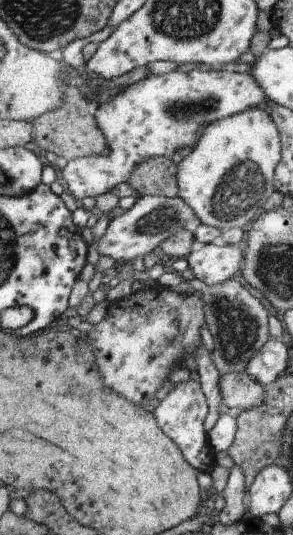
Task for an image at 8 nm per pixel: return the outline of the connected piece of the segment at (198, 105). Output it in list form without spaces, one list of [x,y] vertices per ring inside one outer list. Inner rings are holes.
[[[183,68],[183,72],[175,70],[161,75],[149,75],[143,80],[126,86],[125,92],[121,92],[117,98],[95,106],[94,117],[99,128],[106,133],[109,154],[105,154],[105,156],[97,154],[97,156],[81,157],[68,161],[62,170],[67,192],[78,202],[89,196],[95,198],[102,194],[109,194],[117,184],[129,183],[131,176],[135,174],[135,168],[139,168],[139,164],[143,164],[143,160],[155,158],[155,156],[167,158],[182,148],[197,146],[199,137],[196,140],[195,136],[199,136],[199,127],[202,123],[212,123],[217,119],[243,112],[247,108],[253,108],[253,106],[261,107],[265,99],[265,92],[253,80],[251,70],[237,73],[229,68],[223,71],[200,71]]]

